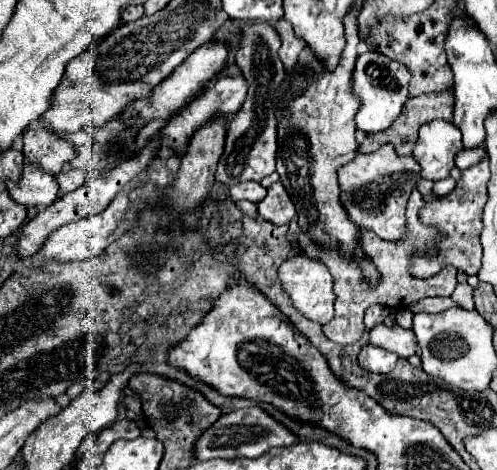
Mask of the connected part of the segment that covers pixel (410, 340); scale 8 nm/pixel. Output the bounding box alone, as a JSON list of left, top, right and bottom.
[369,324,417,358]

